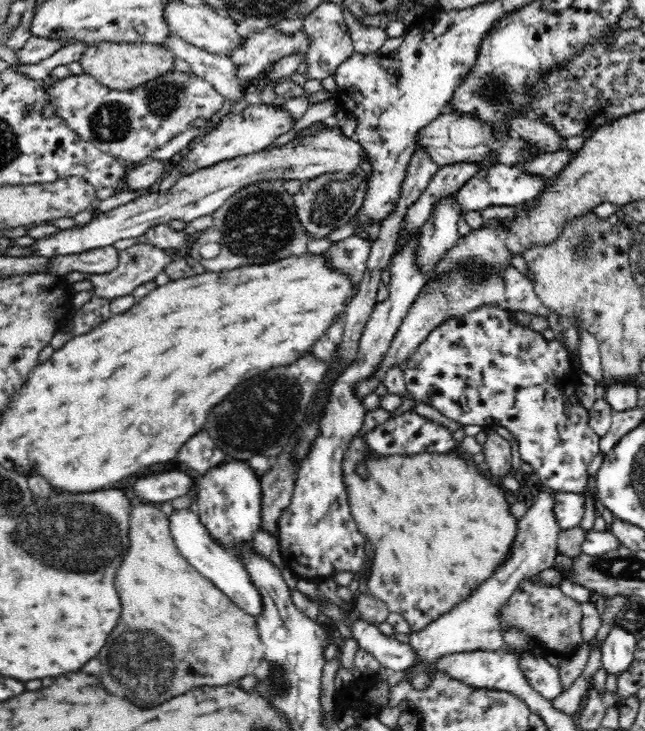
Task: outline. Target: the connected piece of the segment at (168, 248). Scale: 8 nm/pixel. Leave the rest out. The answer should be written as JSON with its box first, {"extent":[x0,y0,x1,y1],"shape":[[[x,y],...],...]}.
{"extent":[145,224,191,261],"shape":[[[160,224],[150,228],[146,232],[145,238],[147,238],[146,242],[152,246],[168,253],[172,257],[172,261],[181,261],[191,256],[191,236],[186,233],[185,229],[178,231],[169,225]]]}

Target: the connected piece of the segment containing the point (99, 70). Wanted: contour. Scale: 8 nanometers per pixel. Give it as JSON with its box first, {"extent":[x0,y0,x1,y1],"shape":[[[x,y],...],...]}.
{"extent":[79,43,175,90],"shape":[[[100,43],[85,48],[79,60],[83,72],[112,90],[134,90],[155,78],[174,71],[175,54],[164,45],[135,43]]]}

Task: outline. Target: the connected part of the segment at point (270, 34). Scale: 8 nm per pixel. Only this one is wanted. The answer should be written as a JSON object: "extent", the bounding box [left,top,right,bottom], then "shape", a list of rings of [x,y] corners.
{"extent":[230,28,308,84],"shape":[[[268,28],[250,33],[243,45],[230,57],[236,66],[236,77],[246,84],[282,56],[301,52],[305,58],[306,50],[308,50],[308,35],[304,31],[286,36]]]}

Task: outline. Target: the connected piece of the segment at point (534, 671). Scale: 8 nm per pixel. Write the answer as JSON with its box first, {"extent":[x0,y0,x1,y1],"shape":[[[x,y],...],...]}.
{"extent":[520,651,565,702],"shape":[[[525,651],[524,658],[520,662],[520,669],[524,677],[528,679],[530,686],[536,690],[545,700],[554,702],[565,691],[560,681],[556,667],[551,666],[544,656],[529,656]]]}

